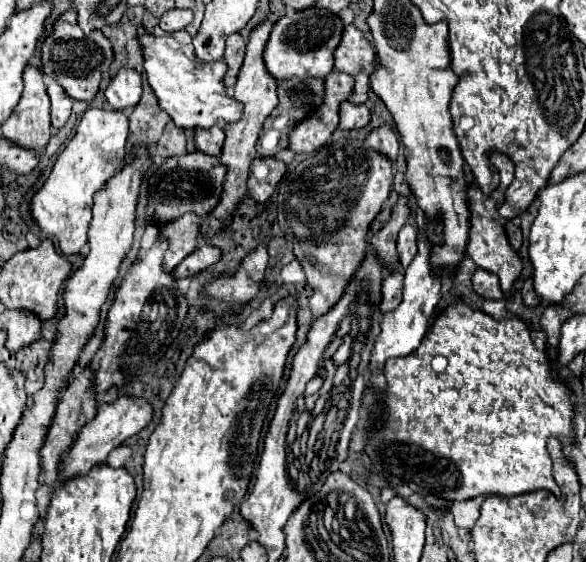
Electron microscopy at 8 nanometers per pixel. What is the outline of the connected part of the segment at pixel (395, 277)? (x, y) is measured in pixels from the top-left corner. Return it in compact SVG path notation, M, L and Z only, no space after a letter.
M392 272L384 278L382 304L380 304L382 314L394 310L400 304L400 300L402 300L402 282L404 282L404 276L400 272Z

